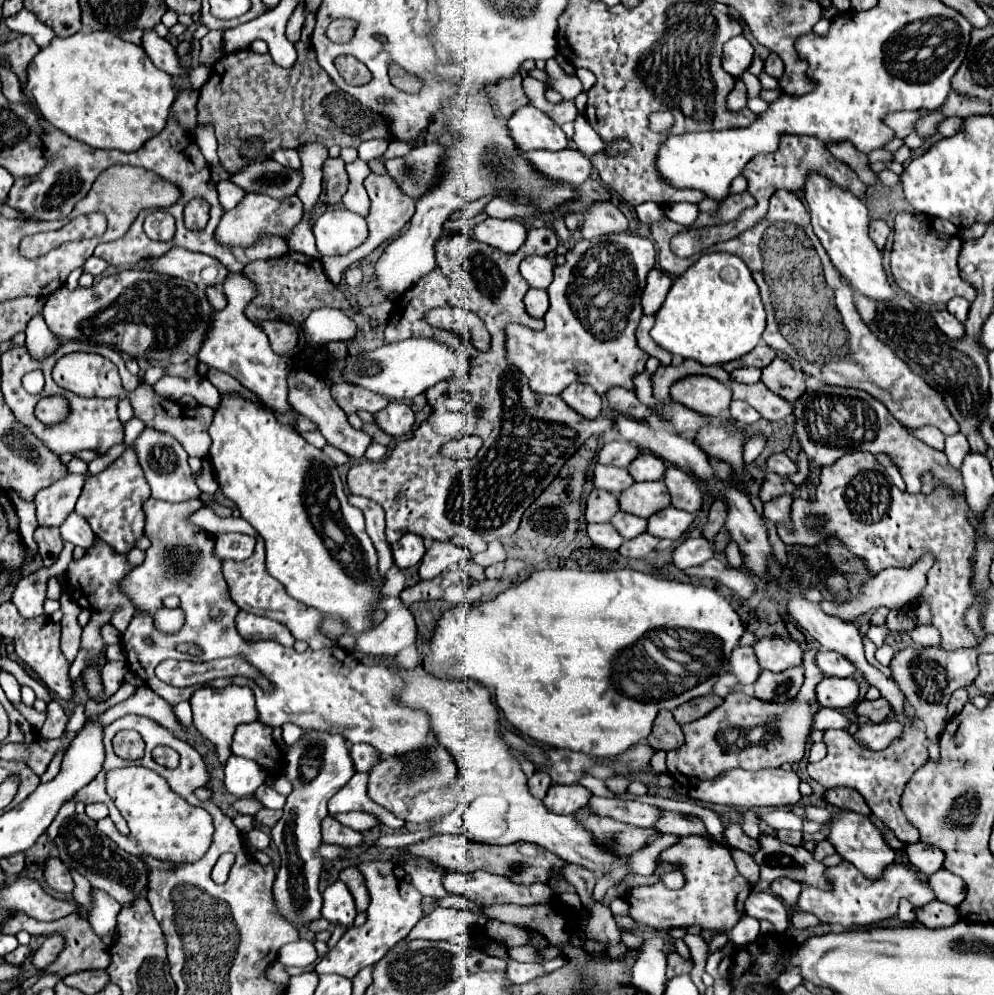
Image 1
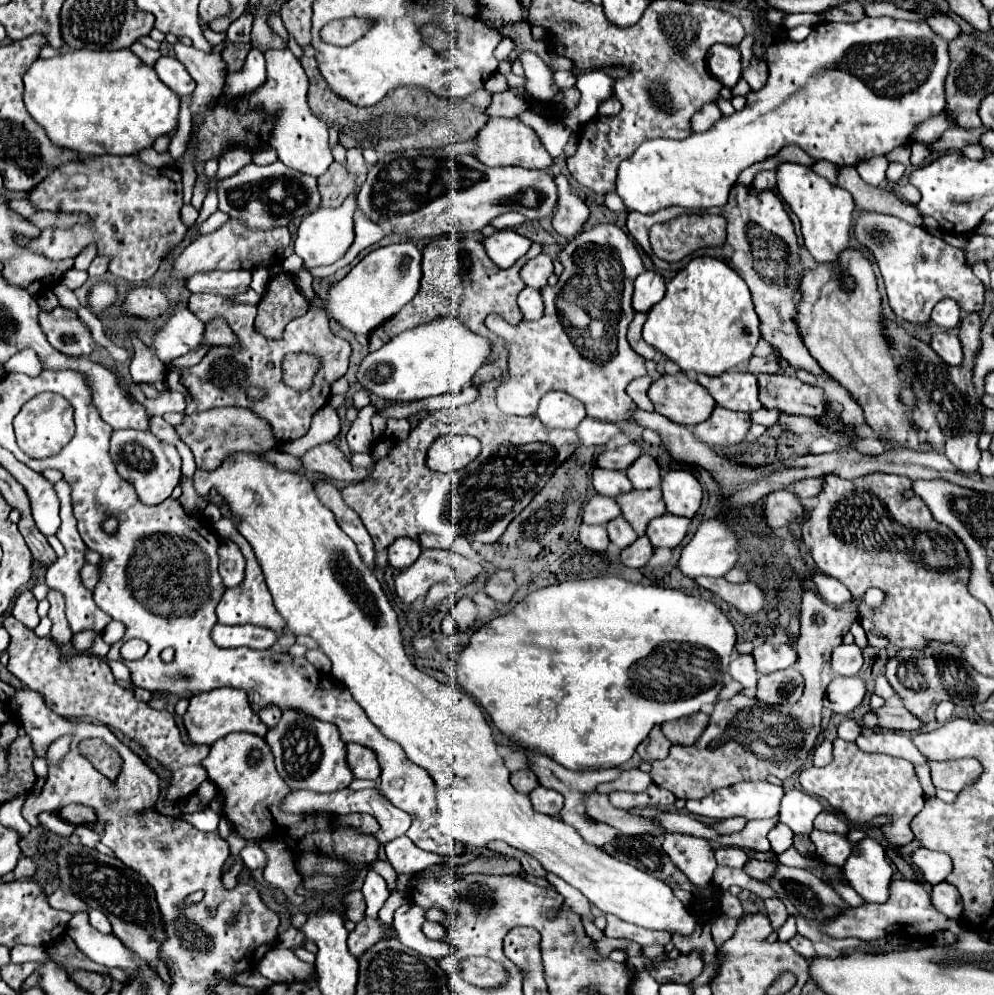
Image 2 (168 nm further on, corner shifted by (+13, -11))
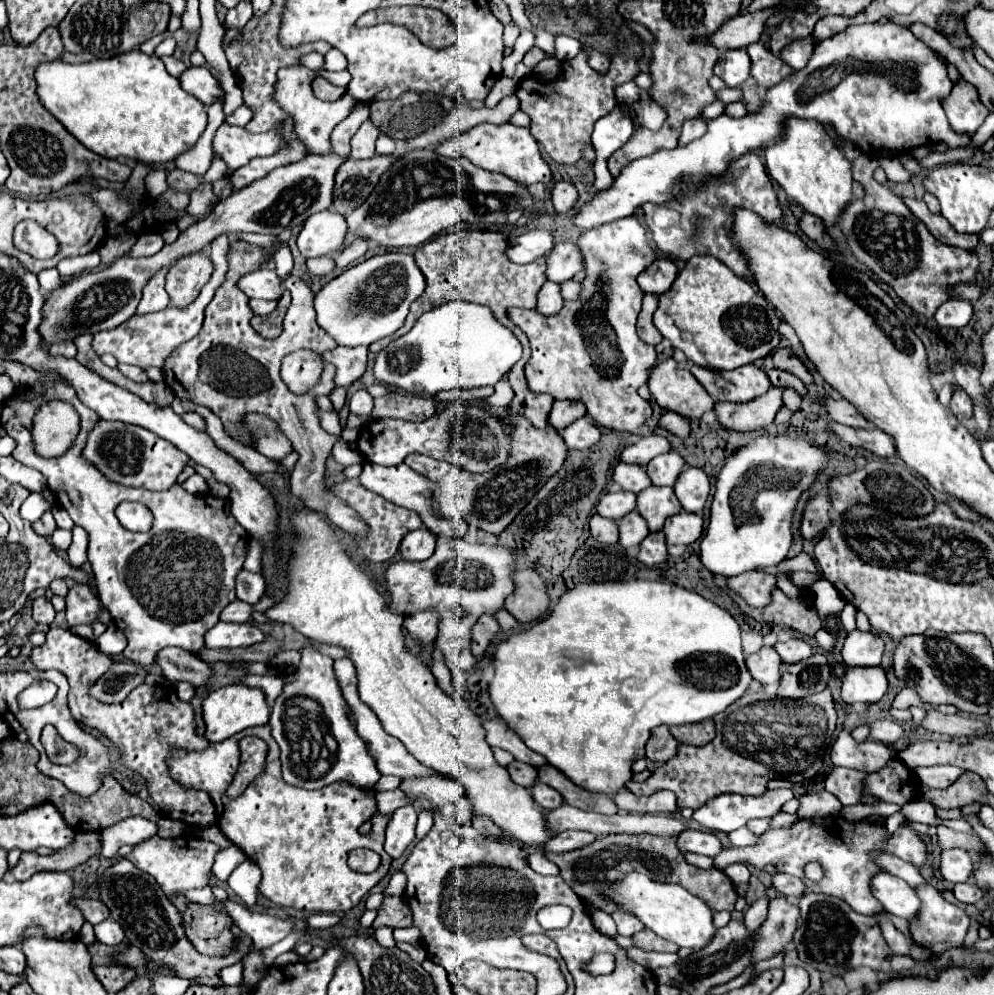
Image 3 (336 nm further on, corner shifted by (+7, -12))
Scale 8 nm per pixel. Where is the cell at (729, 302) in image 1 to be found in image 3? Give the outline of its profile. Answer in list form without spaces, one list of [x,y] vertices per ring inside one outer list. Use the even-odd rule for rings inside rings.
[[[693,256],[679,276],[675,276],[675,262],[661,258],[645,268],[637,282],[643,294],[659,296],[653,324],[673,348],[685,352],[687,360],[709,370],[735,370],[753,364],[757,358],[765,358],[777,348],[779,316],[775,316],[773,306],[765,298],[759,298],[753,286],[735,276],[721,260],[713,256]]]

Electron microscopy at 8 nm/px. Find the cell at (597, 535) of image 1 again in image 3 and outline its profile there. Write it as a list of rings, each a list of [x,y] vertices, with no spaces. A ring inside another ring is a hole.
[[[595,514],[589,522],[591,526],[591,536],[601,542],[601,544],[615,544],[617,542],[617,524],[609,518],[603,518]]]

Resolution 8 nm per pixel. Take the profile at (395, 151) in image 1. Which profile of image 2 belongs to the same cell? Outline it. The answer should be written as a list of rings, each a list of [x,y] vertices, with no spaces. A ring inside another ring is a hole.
[[[355,193],[347,197],[347,201],[337,209],[319,207],[315,213],[303,217],[295,239],[295,253],[305,261],[307,269],[331,265],[345,255],[345,251],[353,243],[353,213],[355,213]]]

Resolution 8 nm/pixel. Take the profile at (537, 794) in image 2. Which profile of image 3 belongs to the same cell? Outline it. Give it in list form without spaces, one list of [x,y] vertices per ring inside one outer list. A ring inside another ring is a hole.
[[[537,782],[533,788],[531,788],[531,794],[535,798],[535,802],[543,808],[543,810],[555,810],[557,806],[563,804],[563,798],[557,790],[553,790],[551,786],[543,784],[543,782]]]

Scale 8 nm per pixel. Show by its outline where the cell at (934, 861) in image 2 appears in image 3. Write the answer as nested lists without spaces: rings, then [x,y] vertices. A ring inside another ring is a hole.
[[[959,848],[943,850],[941,862],[939,862],[939,872],[951,884],[967,882],[973,872],[973,860],[965,850],[959,850]]]

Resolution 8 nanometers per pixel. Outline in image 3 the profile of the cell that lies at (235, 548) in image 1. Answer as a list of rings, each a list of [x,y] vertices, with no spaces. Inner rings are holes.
[[[241,570],[237,574],[237,598],[249,604],[255,604],[263,594],[265,594],[265,578],[261,572],[249,572],[249,570]]]

